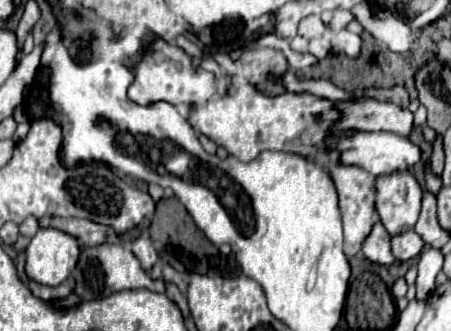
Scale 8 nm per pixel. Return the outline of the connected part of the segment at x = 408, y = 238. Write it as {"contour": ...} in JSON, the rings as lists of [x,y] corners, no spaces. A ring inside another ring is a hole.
{"contour":[[[408,230],[408,232],[402,232],[398,236],[392,236],[390,246],[392,246],[394,258],[398,258],[402,262],[412,260],[416,254],[420,254],[426,248],[424,240],[414,230]]]}

